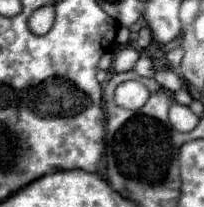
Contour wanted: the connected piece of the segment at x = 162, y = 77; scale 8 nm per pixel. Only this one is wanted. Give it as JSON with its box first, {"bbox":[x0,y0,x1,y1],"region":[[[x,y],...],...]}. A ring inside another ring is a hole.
{"bbox":[155,71,183,91],"region":[[[159,71],[159,73],[155,73],[155,79],[171,91],[179,91],[183,87],[183,81],[175,71]]]}

